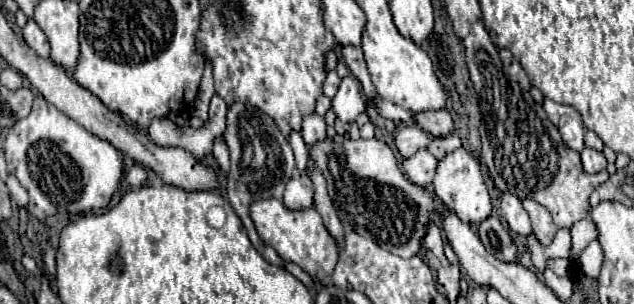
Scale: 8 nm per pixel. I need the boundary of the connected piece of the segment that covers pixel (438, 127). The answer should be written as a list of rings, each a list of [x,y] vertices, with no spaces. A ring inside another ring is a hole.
[[[435,110],[435,112],[419,112],[415,114],[415,122],[419,128],[423,128],[427,134],[435,138],[443,138],[453,132],[453,118],[449,110]]]

